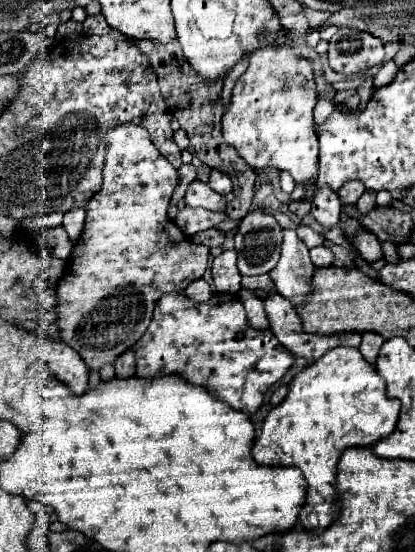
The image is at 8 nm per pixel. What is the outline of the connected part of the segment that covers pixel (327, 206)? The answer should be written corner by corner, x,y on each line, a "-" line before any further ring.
318,192
312,198
312,216
324,230
332,230
340,224
342,216
342,204
336,196
336,192

